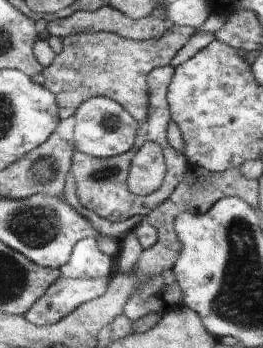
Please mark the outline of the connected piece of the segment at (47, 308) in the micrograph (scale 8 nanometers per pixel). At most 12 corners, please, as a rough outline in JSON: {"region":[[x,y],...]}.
{"region":[[60,277],[24,317],[55,324],[108,290],[105,279]]}

